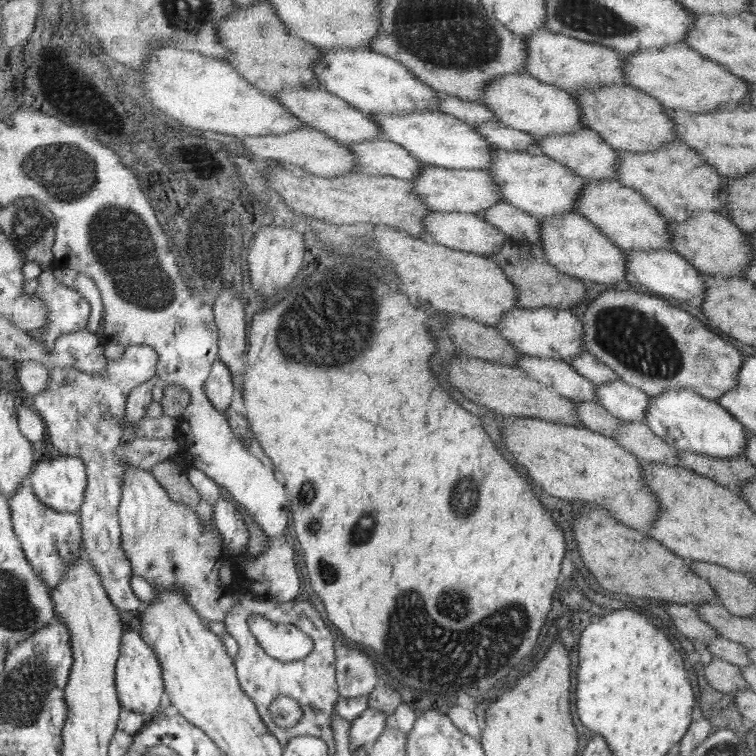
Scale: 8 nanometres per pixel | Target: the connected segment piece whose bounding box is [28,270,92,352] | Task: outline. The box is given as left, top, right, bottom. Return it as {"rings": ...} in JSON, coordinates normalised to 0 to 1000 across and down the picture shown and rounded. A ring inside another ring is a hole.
{"rings":[[[67,357],[57,358],[54,365],[52,365],[52,382],[45,390],[52,397],[57,397],[60,405],[62,405],[62,430],[52,437],[38,437],[37,442],[50,451],[57,451],[62,466],[73,463],[73,452],[79,444],[116,434],[122,405],[104,388],[102,384],[75,373],[75,368],[70,365],[70,358]]]}

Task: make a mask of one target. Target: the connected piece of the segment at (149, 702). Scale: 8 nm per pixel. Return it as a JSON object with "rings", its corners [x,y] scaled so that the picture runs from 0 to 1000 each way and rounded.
{"rings":[[[165,835],[159,854],[159,870],[153,878],[153,906],[163,937],[193,944],[196,951],[210,946],[221,926],[217,903],[217,882],[201,854],[188,843],[188,837]]]}

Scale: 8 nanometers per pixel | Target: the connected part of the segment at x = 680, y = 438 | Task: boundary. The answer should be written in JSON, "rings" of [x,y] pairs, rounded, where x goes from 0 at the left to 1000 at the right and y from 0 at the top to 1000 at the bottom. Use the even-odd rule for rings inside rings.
{"rings":[[[884,516],[866,524],[861,524],[861,532],[857,541],[853,558],[860,563],[866,577],[877,581],[892,595],[907,595],[919,601],[933,601],[951,606],[968,604],[975,602],[983,603],[984,590],[989,583],[991,571],[980,563],[975,554],[964,549],[955,537],[951,537],[946,529],[930,526],[926,521],[919,521],[913,516]]]}

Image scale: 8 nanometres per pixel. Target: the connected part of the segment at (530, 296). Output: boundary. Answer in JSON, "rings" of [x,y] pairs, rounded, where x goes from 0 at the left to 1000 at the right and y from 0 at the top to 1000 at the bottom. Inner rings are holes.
{"rings":[[[676,317],[660,333],[647,337],[673,365],[673,373],[684,378],[684,406],[694,410],[734,406],[757,409],[776,394],[776,374],[757,364],[743,361],[725,345],[716,323]]]}

